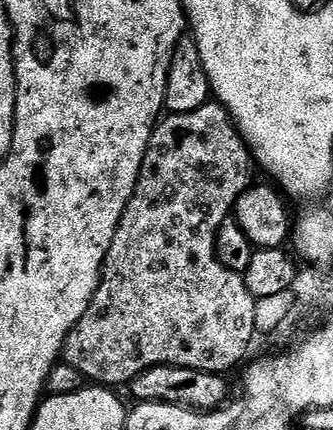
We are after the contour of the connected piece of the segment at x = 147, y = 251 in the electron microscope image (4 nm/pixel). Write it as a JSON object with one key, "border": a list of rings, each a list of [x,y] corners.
{"border":[[[208,103],[197,107],[197,111],[164,116],[151,133],[149,147],[145,151],[145,159],[141,163],[141,175],[137,179],[137,187],[129,199],[125,215],[121,215],[121,223],[117,227],[117,231],[113,235],[113,243],[105,255],[103,277],[99,281],[95,297],[89,303],[89,311],[85,311],[85,315],[81,315],[77,327],[73,327],[73,331],[69,331],[67,342],[63,345],[62,360],[79,371],[88,382],[98,383],[103,387],[130,386],[132,379],[141,375],[141,371],[149,371],[158,365],[189,367],[193,371],[220,375],[230,374],[230,369],[250,351],[251,340],[256,340],[256,300],[253,295],[249,295],[249,287],[245,287],[243,274],[221,267],[215,254],[215,240],[221,223],[225,223],[225,219],[232,216],[237,199],[241,199],[244,191],[251,188],[253,184],[251,176],[254,173],[257,173],[257,166],[251,156],[251,151],[235,129],[224,105]]]}

